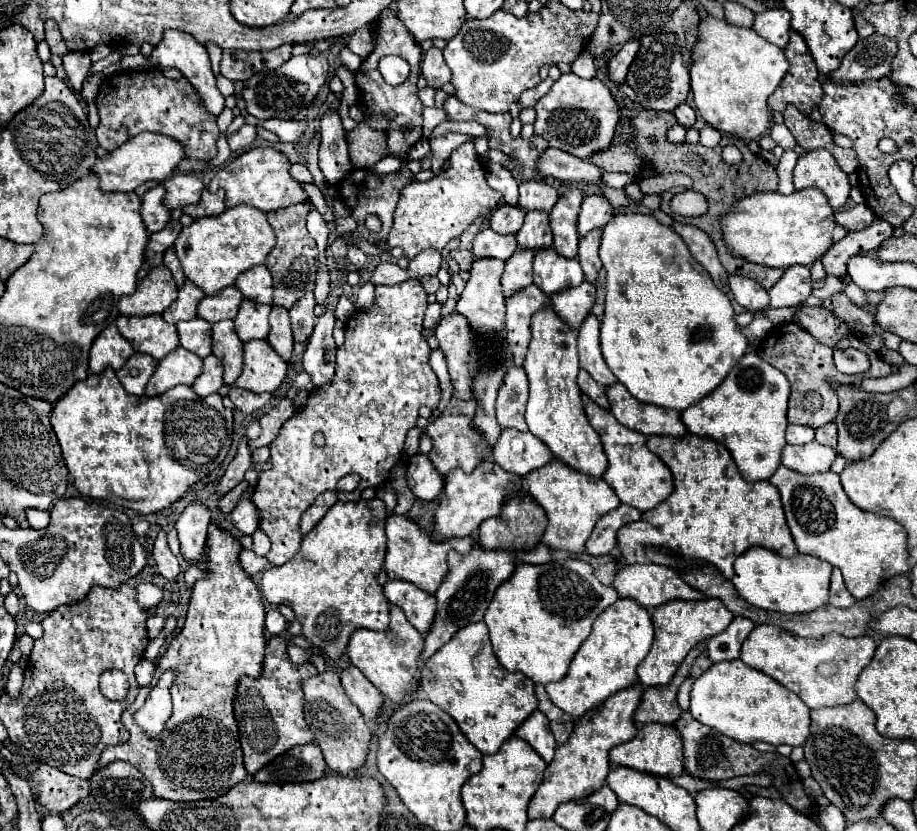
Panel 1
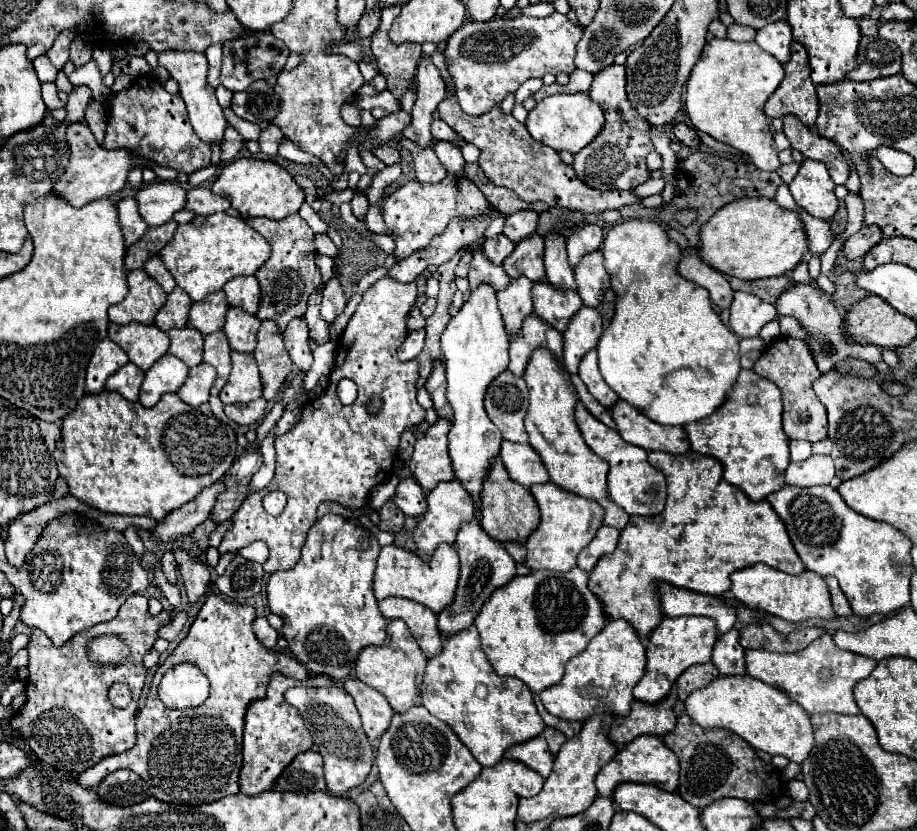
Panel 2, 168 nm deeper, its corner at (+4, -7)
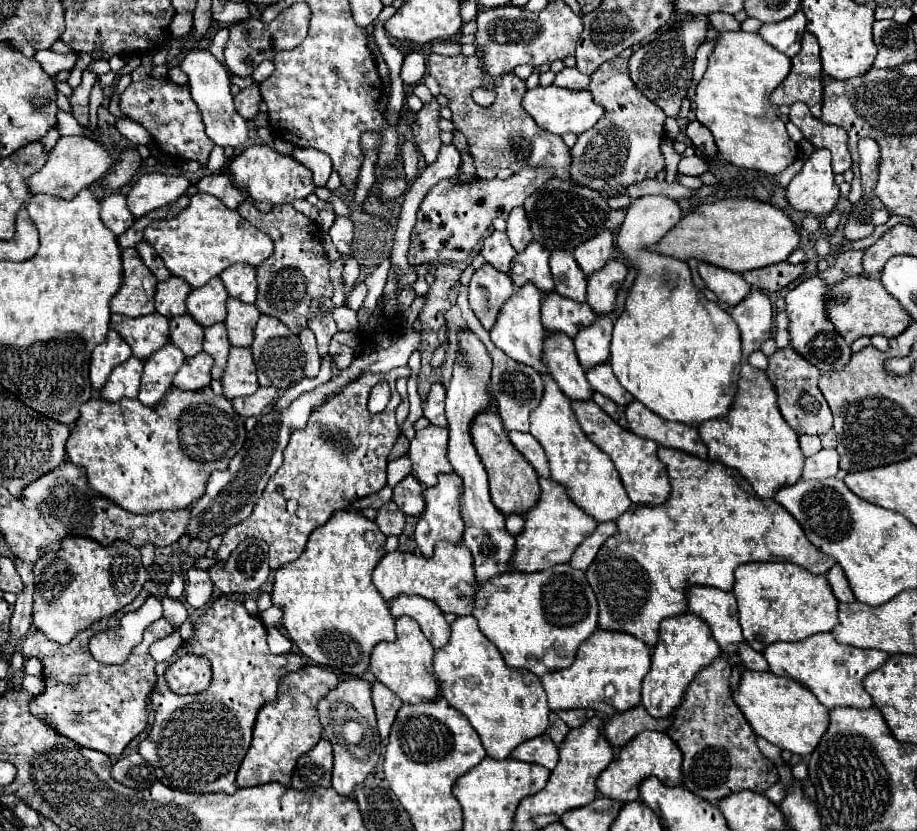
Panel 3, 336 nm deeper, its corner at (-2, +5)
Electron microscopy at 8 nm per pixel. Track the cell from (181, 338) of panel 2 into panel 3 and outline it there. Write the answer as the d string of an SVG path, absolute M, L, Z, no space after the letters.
M190 314L184 316L174 316L170 320L170 342L178 346L184 356L196 356L202 352L202 342L204 342L204 328L198 326Z

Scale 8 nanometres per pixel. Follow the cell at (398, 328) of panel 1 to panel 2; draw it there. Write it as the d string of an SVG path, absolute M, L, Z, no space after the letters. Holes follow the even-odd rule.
M390 276L380 278L378 282L374 282L364 292L364 298L362 298L360 306L356 308L354 316L350 318L346 330L342 332L342 336L338 340L336 366L330 372L330 384L328 384L326 394L322 398L310 400L302 408L300 422L290 432L276 438L276 474L274 474L274 480L266 488L250 494L244 500L244 504L240 506L240 510L232 516L232 526L224 534L222 544L218 546L220 554L238 552L240 548L248 546L250 542L262 540L270 548L270 558L264 562L264 572L274 574L278 570L288 570L300 560L300 548L306 540L306 534L308 534L310 526L316 522L316 510L322 502L332 500L332 502L338 502L342 506L350 508L350 510L358 510L358 508L366 506L374 486L386 482L392 476L392 468L394 468L394 460L396 460L396 454L398 454L398 442L400 442L402 432L412 428L412 426L418 426L424 420L424 414L426 414L426 410L416 402L418 362L416 360L400 362L398 356L396 356L398 346L408 336L406 320L408 320L408 314L410 314L410 308L414 304L416 296L418 296L418 288L416 288L414 282L402 284L402 282L396 282ZM342 378L350 378L358 386L358 398L350 406L344 406L340 402L338 394L336 394L336 386ZM372 394L378 394L382 398L382 408L380 408L378 414L368 414L368 408L366 408ZM272 490L280 490L288 496L288 504L286 504L286 508L280 516L268 516L268 512L262 508L262 498Z

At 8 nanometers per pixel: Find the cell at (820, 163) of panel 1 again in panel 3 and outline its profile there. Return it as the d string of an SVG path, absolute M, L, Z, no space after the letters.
M816 150L802 166L802 170L786 186L786 196L792 208L826 216L834 210L840 190L834 182L830 166L830 152Z

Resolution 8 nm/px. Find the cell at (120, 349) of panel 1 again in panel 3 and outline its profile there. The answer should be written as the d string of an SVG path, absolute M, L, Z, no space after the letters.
M110 328L106 340L98 344L92 352L92 362L90 362L90 382L96 390L100 390L110 376L110 372L126 362L132 356L132 348L120 338L116 330Z

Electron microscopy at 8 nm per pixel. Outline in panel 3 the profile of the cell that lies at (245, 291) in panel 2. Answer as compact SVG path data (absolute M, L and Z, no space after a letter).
M232 264L230 268L226 268L220 278L224 280L228 294L246 302L246 304L254 304L256 300L256 268L248 266L248 264Z

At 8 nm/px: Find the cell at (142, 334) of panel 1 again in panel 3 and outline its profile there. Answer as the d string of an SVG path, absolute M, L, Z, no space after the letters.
M154 312L150 316L130 318L122 314L112 314L112 328L128 342L134 356L140 360L150 358L168 342L168 318Z

